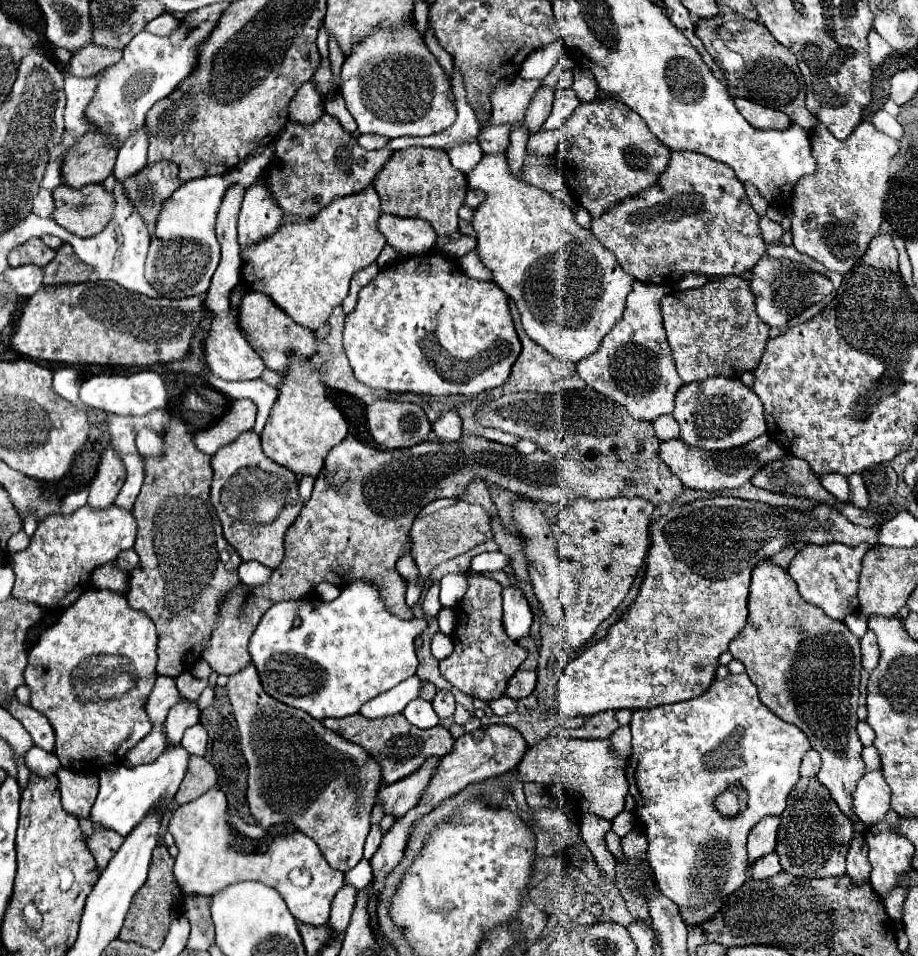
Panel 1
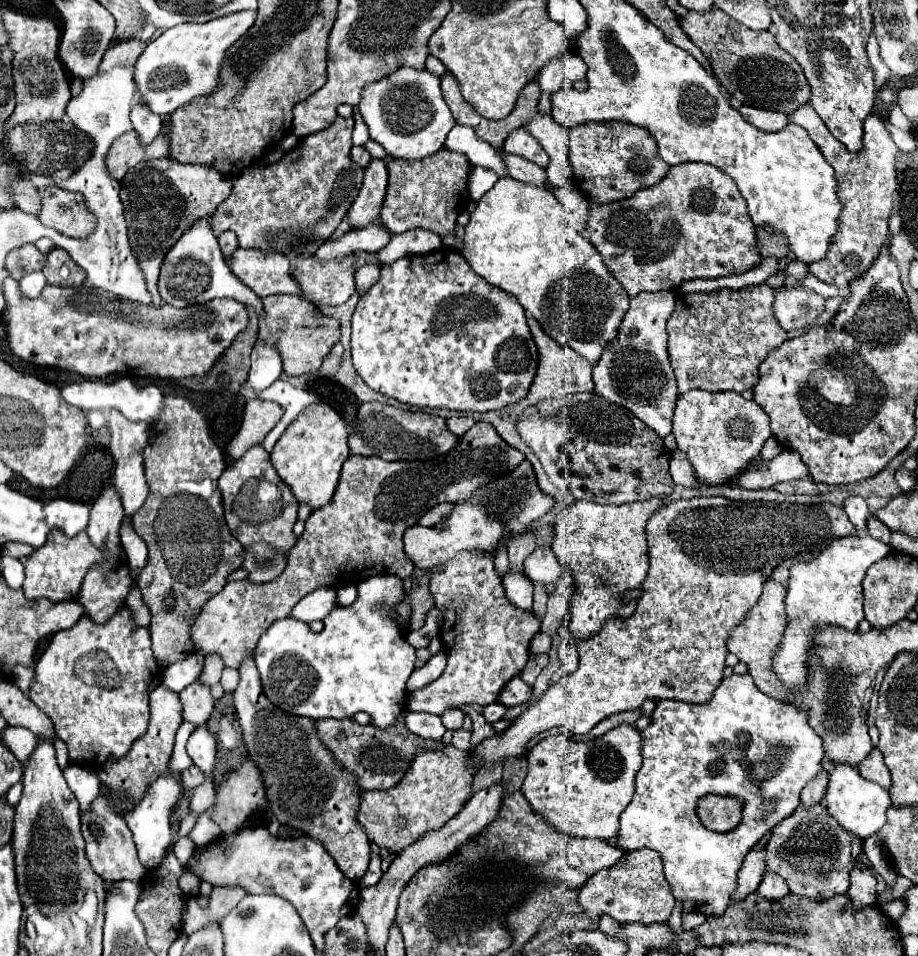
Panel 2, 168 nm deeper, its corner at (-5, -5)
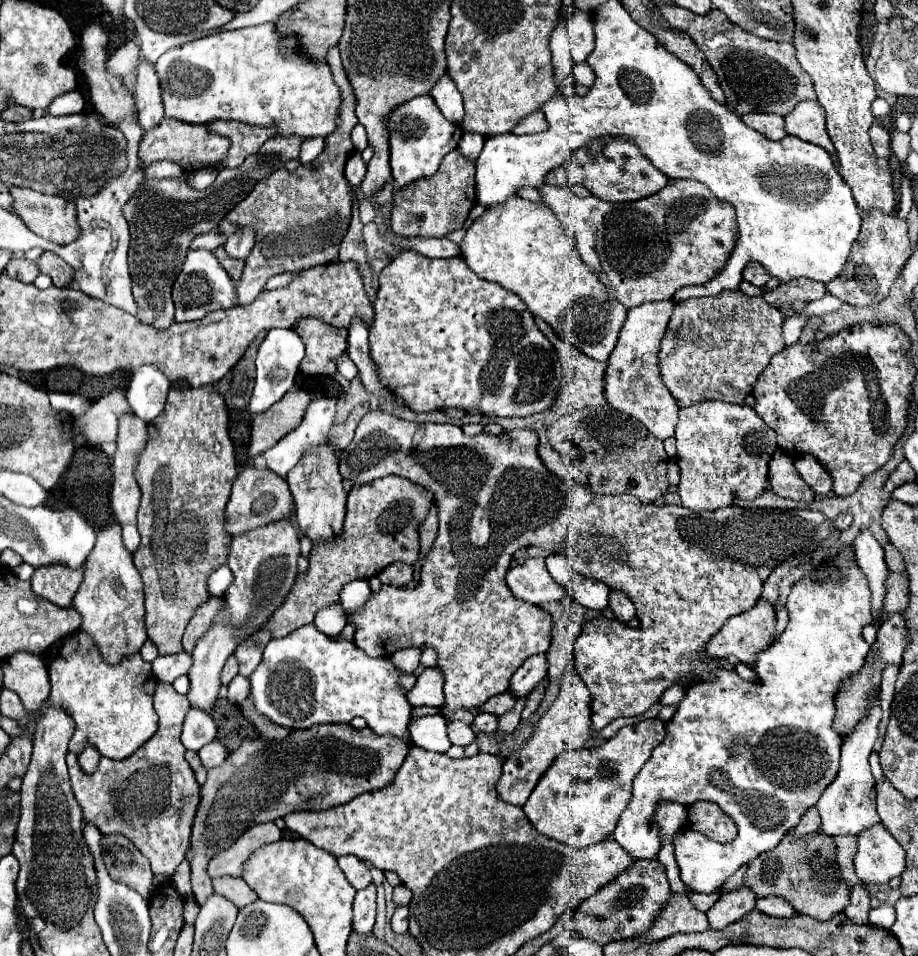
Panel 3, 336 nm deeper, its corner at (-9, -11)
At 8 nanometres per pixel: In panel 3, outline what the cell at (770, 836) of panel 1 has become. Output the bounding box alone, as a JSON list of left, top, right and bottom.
[706,886,756,930]

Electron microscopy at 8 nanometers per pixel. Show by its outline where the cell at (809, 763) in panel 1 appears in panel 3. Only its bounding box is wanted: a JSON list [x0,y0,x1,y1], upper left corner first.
[794,806,820,836]

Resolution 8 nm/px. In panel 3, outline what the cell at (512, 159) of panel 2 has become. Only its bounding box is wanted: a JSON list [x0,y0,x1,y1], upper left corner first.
[538,180,740,308]

